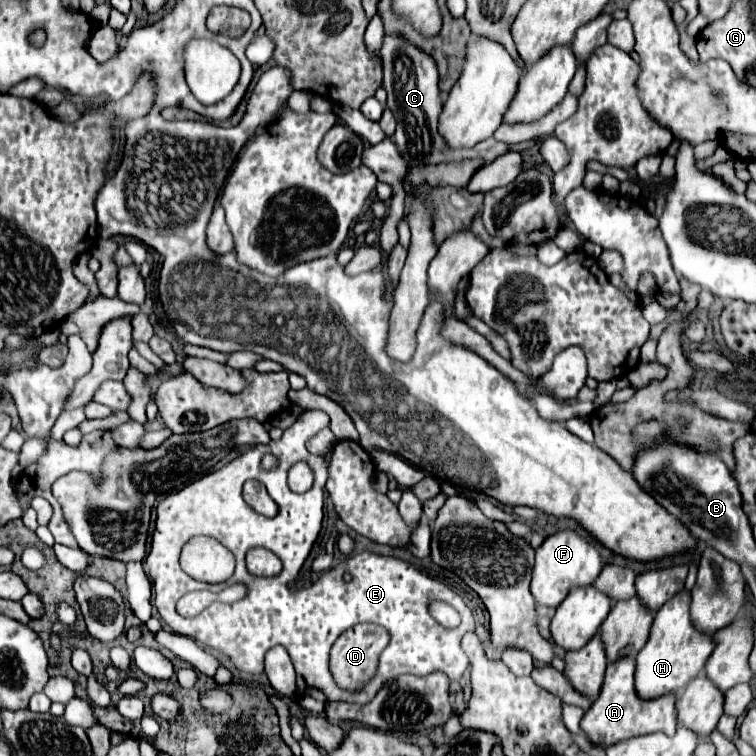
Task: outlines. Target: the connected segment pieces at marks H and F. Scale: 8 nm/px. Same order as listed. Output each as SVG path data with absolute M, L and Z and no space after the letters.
M680 590L670 602L666 602L654 616L652 632L644 648L636 656L636 686L642 698L656 698L666 690L680 690L696 678L714 650L714 638L694 628L690 618L690 592Z
M560 530L552 536L548 536L542 546L536 548L536 562L532 570L532 582L530 592L538 604L556 608L568 594L570 586L578 584L592 584L602 570L602 556L598 552L596 542L590 542L588 538L580 536L576 530Z

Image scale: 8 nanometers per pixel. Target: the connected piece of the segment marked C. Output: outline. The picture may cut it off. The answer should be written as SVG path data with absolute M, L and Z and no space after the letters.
M384 36L382 60L384 60L384 88L388 92L386 104L392 110L392 114L396 114L396 122L398 122L392 138L398 146L398 152L406 160L408 168L426 166L426 164L442 164L442 162L444 164L460 162L466 158L478 158L478 160L490 162L502 156L510 148L508 144L498 142L494 138L478 142L474 148L450 148L444 136L438 132L442 100L440 100L438 70L436 70L434 60L398 36Z

